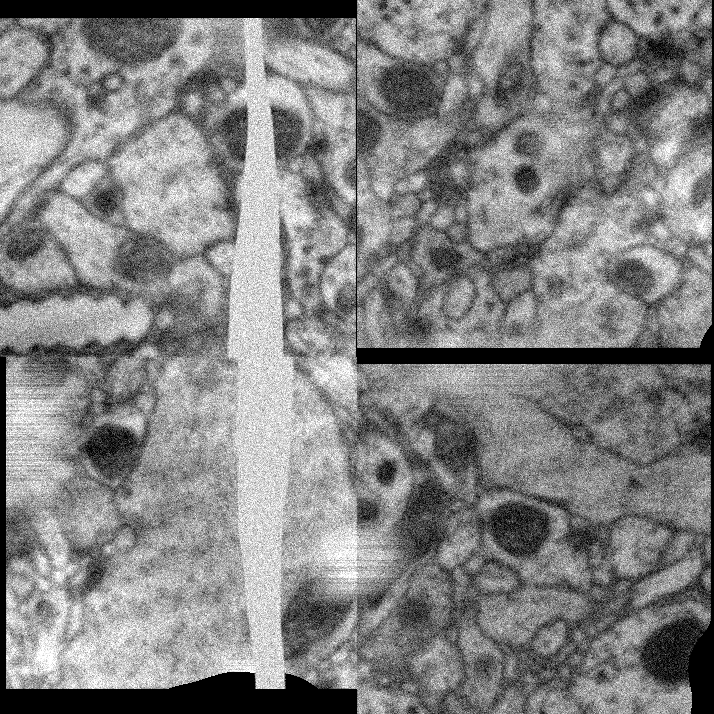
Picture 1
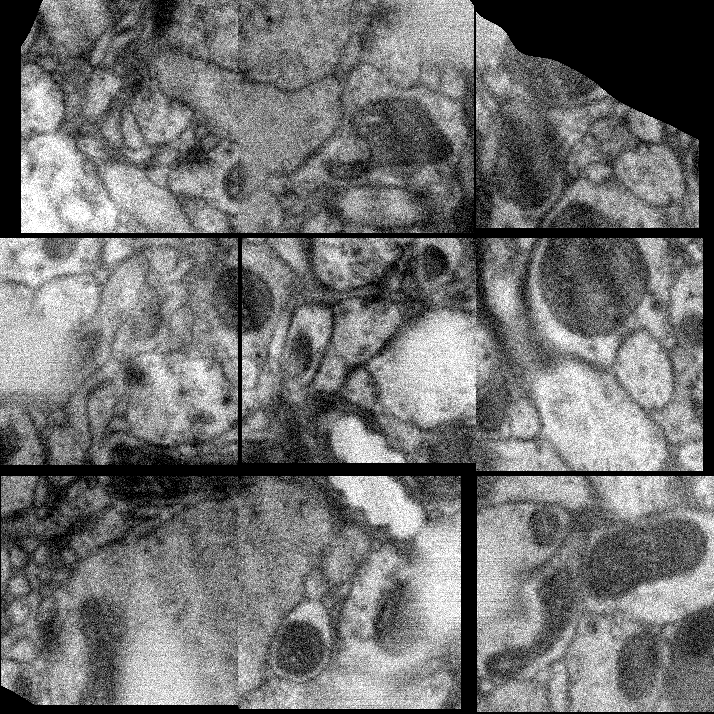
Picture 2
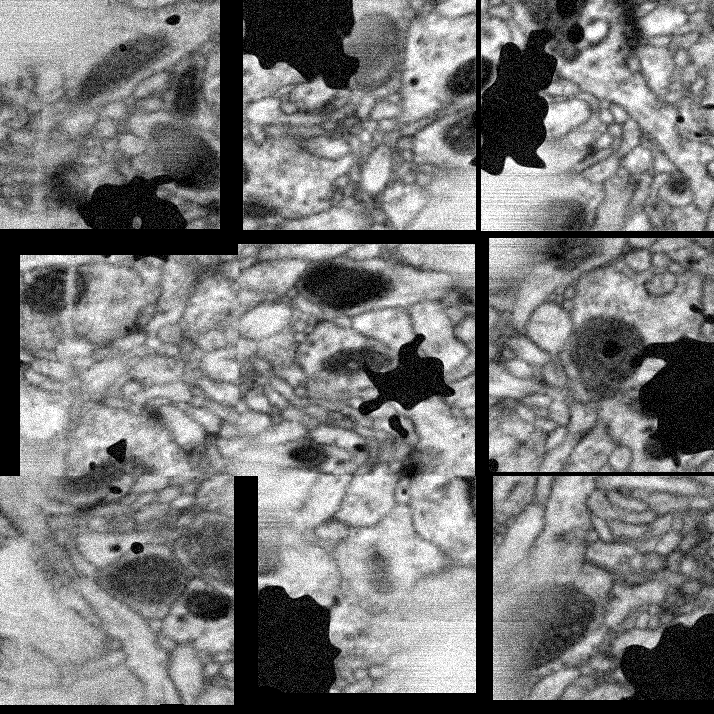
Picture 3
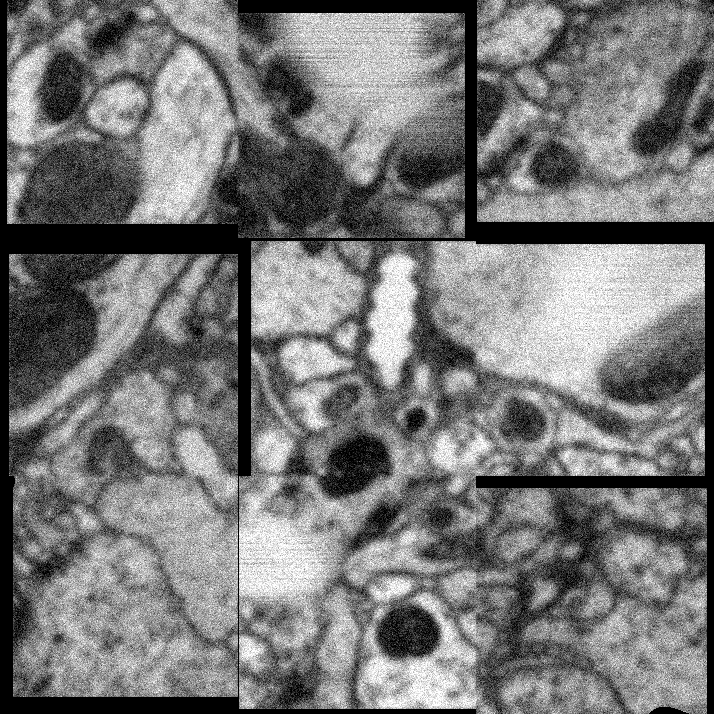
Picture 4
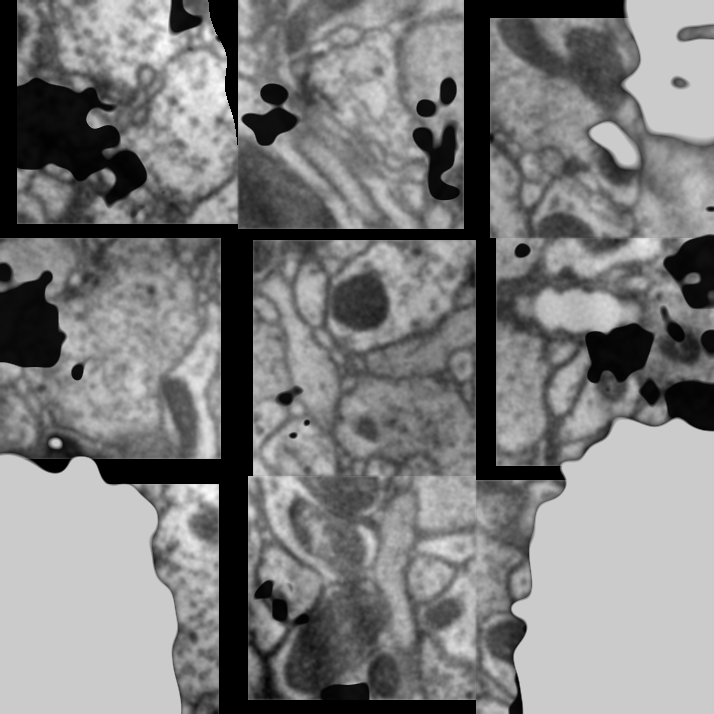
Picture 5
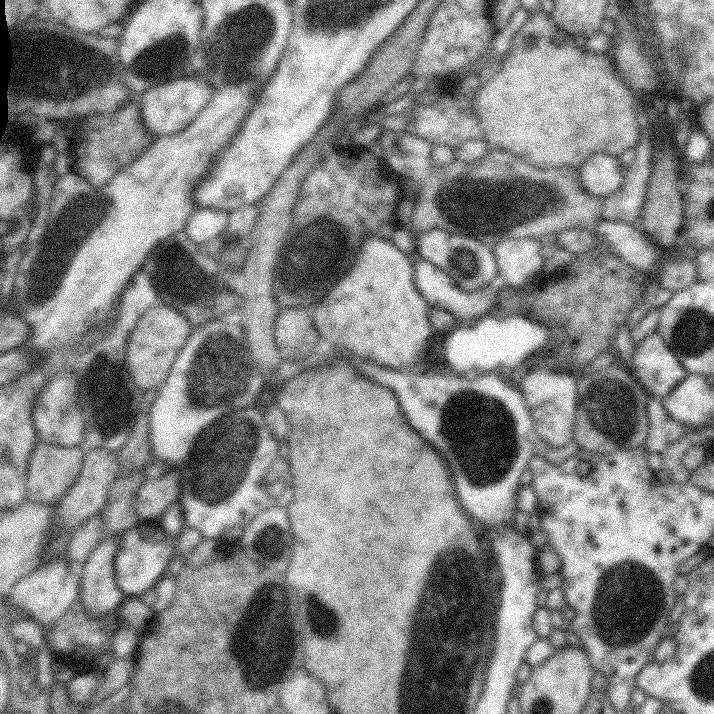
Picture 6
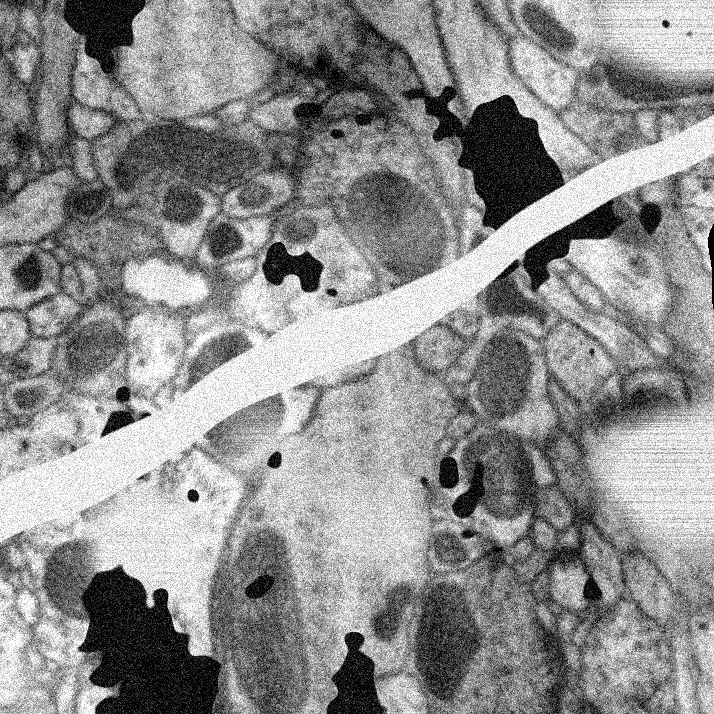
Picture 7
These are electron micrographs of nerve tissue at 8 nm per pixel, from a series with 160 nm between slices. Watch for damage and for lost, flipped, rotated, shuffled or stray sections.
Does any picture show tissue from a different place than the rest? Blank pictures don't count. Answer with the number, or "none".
3

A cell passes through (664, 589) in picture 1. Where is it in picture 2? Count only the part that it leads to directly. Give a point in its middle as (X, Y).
(104, 86)

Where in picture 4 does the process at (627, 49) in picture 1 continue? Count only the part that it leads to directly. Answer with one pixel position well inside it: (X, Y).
(476, 639)

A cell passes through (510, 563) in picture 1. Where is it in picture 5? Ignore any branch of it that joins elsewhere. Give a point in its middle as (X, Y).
(301, 452)

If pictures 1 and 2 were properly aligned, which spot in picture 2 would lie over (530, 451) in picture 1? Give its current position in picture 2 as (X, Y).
(265, 113)

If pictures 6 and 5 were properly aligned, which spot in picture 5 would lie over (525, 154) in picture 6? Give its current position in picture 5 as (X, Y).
(411, 22)

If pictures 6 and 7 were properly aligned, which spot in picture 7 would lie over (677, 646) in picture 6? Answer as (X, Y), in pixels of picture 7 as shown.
(21, 617)

